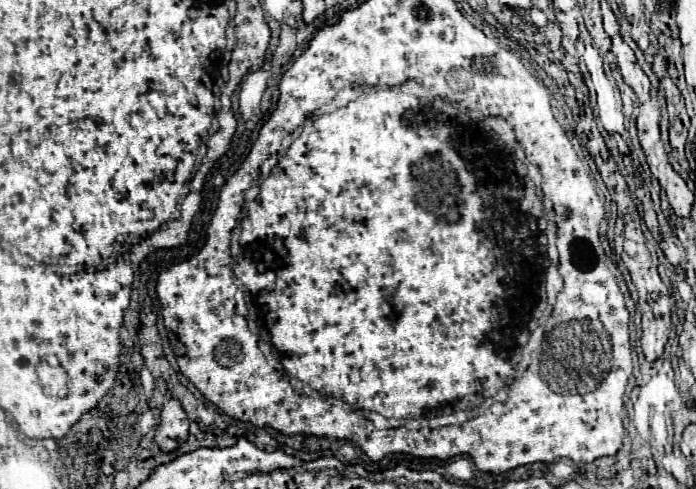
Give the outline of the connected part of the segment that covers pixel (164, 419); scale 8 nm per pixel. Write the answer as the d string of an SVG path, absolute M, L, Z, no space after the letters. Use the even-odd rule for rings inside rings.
M178 400L164 404L154 440L162 452L172 452L188 440L188 418Z

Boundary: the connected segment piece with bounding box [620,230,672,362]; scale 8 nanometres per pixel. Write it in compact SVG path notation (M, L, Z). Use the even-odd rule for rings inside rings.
M632 230L632 232L626 232L624 234L624 242L620 244L620 250L622 250L622 262L626 264L630 276L632 276L632 282L638 290L638 310L642 314L642 350L644 350L644 356L648 362L654 362L656 358L662 356L664 352L664 344L668 340L668 334L670 334L670 296L668 296L668 288L664 286L664 282L660 280L658 276L658 270L656 270L656 256L648 250L648 244L646 244L646 238L642 234L642 230Z

